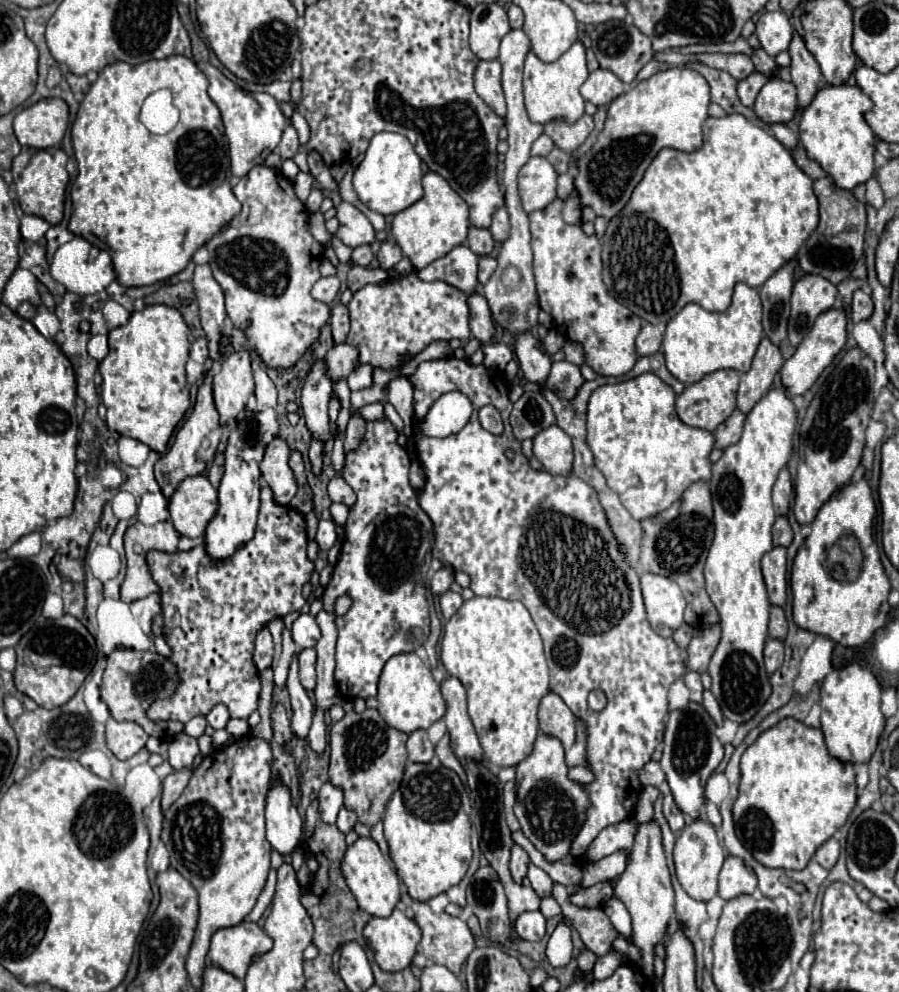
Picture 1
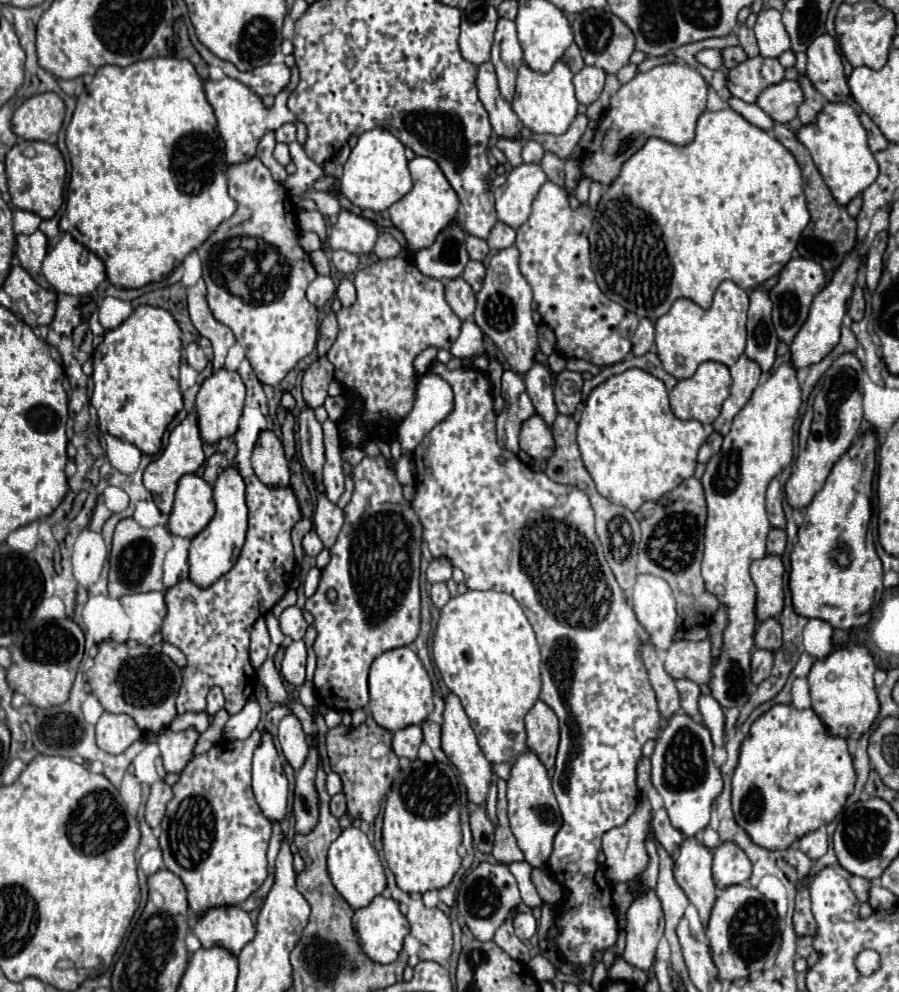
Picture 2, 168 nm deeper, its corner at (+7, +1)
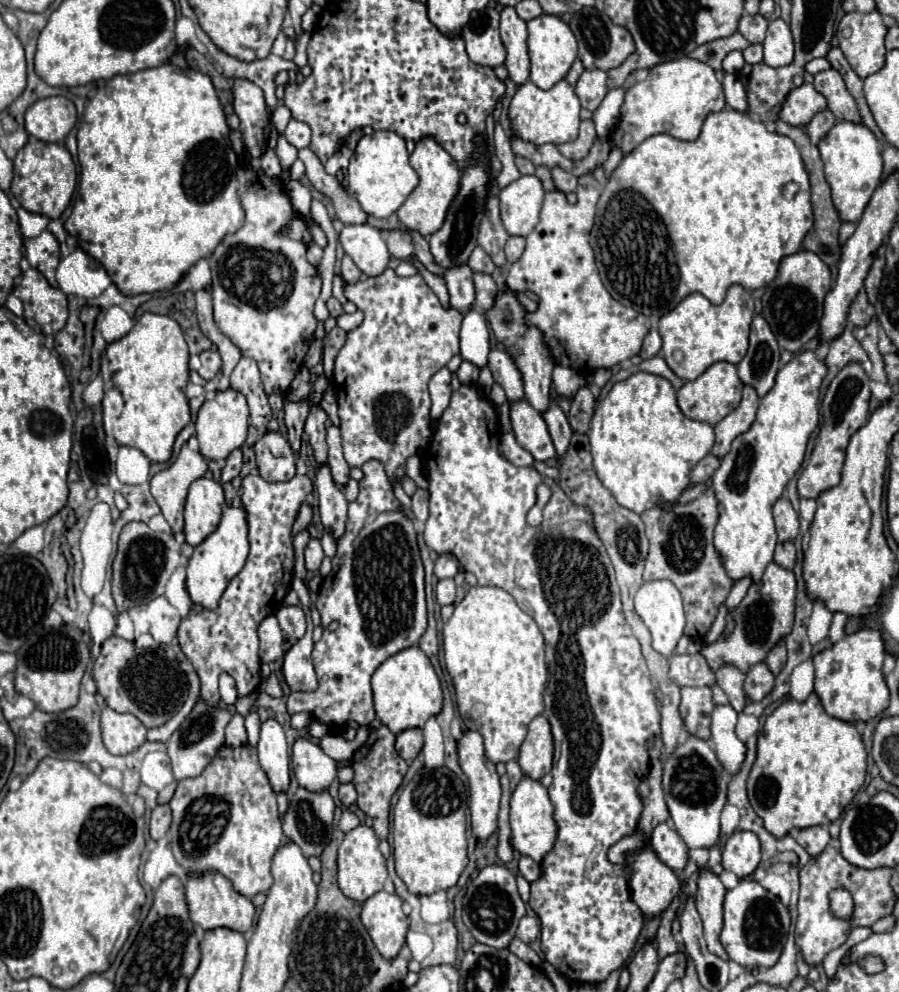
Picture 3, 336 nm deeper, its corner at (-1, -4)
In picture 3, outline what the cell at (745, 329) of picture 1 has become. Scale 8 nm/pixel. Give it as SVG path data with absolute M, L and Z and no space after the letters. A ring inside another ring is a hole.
M732 285L722 305L712 305L704 295L688 295L676 309L666 313L658 331L662 335L661 354L668 367L684 381L694 381L716 361L738 365L749 347L750 323L754 317L754 299L740 285Z

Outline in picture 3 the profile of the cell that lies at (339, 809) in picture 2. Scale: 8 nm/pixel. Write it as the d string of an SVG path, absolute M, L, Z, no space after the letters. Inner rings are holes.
M352 783L340 785L340 801L344 807L352 807L356 803L356 789Z

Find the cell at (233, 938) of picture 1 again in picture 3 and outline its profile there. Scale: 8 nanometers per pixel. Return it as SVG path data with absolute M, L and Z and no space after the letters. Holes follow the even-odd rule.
M206 873L202 877L188 875L186 883L186 901L190 909L190 919L198 923L204 931L212 931L216 927L226 927L238 933L248 933L254 927L254 905L248 897L236 893L230 881L218 873Z

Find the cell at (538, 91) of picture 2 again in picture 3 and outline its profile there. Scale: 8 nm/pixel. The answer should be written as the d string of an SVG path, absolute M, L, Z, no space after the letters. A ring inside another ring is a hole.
M562 79L558 81L552 89L544 91L532 81L526 81L524 85L518 87L512 103L510 103L510 121L512 121L512 131L518 133L524 141L544 145L544 143L566 143L574 141L578 137L578 125L580 125L580 101L576 97L574 87Z

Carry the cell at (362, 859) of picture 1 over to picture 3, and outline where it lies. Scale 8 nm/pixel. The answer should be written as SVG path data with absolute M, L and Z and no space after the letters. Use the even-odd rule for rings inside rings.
M358 825L356 829L348 831L338 849L338 887L340 891L358 903L364 903L374 893L382 891L386 877L388 877L386 859L378 849L378 837L374 829L366 825Z

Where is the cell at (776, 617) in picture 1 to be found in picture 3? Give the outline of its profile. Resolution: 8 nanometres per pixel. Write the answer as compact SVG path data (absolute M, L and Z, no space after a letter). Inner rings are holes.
M780 639L778 645L768 653L768 657L766 657L766 665L770 667L770 671L772 671L774 675L778 675L780 669L786 665L786 645L784 645L782 639Z

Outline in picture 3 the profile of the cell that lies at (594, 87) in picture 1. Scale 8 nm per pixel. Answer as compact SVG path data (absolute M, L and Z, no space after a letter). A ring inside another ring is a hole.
M592 69L592 71L584 71L576 83L576 95L582 103L584 109L588 111L596 111L602 103L602 99L606 97L608 93L608 87L606 87L606 73L600 71L600 69Z

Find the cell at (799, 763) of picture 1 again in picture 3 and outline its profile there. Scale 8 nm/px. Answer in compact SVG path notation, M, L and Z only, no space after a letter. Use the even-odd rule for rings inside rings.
M812 693L808 701L798 703L794 699L784 701L774 713L766 717L764 729L758 735L758 757L746 781L748 799L758 817L764 821L764 829L774 837L790 835L808 827L828 827L842 815L842 805L848 805L860 791L866 779L866 749L856 727L826 715L818 697Z

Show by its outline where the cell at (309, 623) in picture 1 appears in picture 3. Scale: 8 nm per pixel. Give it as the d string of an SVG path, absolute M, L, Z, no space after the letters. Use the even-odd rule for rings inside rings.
M282 605L278 609L276 617L280 621L282 631L288 635L290 641L298 641L300 637L304 637L304 633L306 633L306 615L304 615L300 605L296 605L296 607Z

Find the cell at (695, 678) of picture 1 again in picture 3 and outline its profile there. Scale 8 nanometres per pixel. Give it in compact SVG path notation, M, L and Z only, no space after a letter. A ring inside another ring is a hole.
M682 687L680 713L690 735L710 737L710 713L714 709L710 687Z

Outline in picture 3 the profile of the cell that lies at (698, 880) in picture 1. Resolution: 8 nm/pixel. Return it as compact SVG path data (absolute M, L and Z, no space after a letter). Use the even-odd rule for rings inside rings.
M702 867L698 875L698 891L696 891L696 909L702 917L704 923L704 937L708 943L708 949L722 957L728 959L722 943L720 943L720 931L722 931L722 901L724 901L726 889L720 881L720 877L708 869Z

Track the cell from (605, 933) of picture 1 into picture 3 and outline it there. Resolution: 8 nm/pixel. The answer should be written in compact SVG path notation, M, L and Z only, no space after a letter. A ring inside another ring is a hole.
M528 775L522 777L522 781L518 783L518 787L512 793L510 827L512 827L512 845L520 855L528 855L536 863L540 863L544 859L544 855L552 851L556 833L558 833L558 825L554 821L554 805L548 797L548 789L540 781L536 781Z

